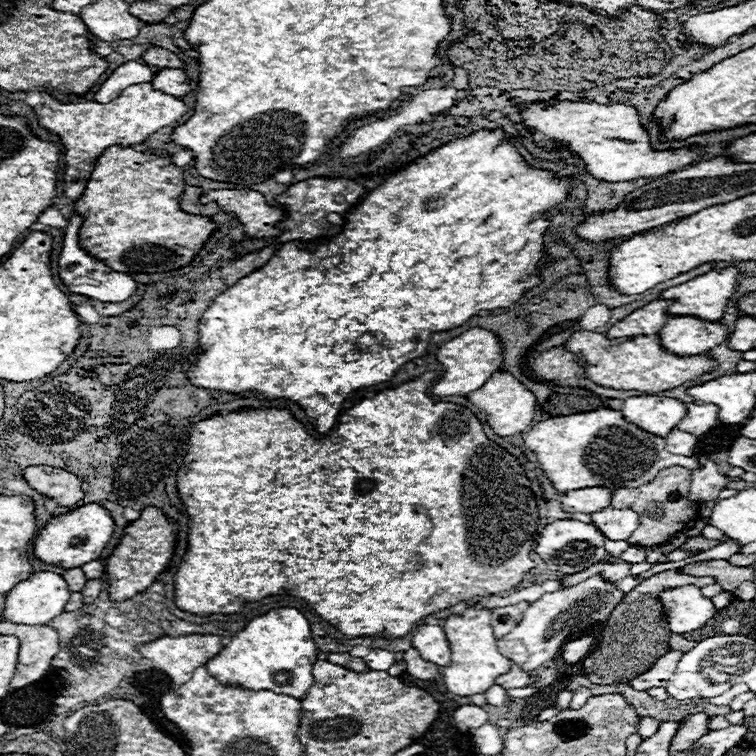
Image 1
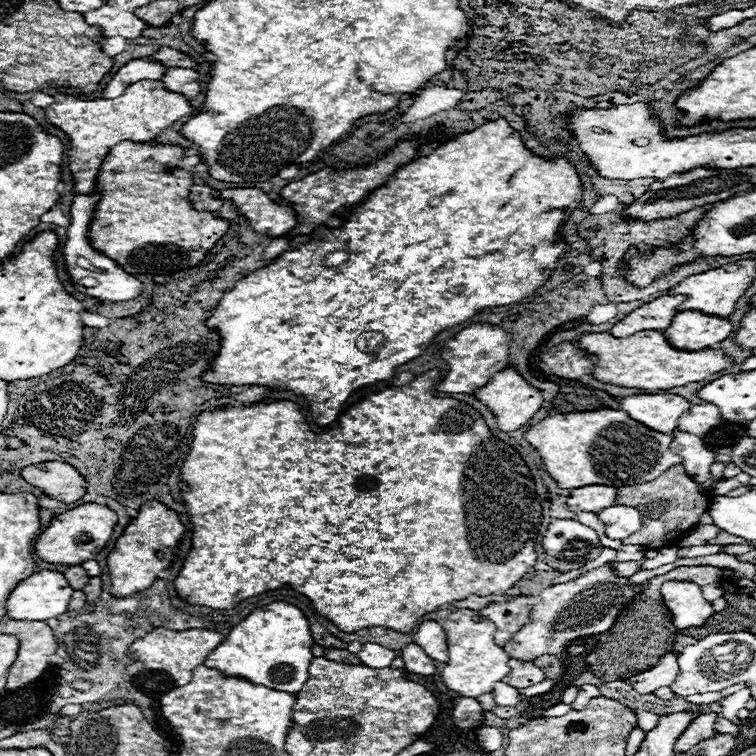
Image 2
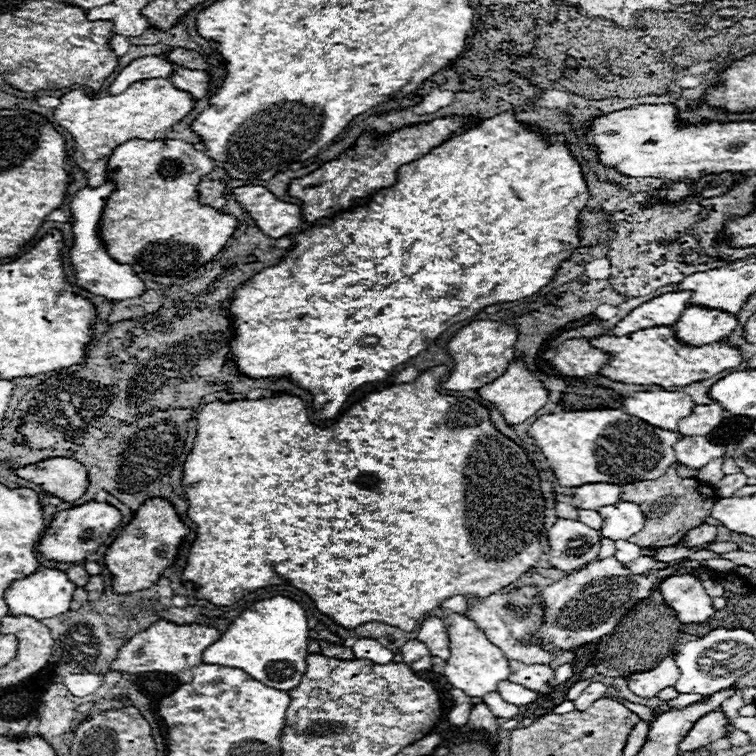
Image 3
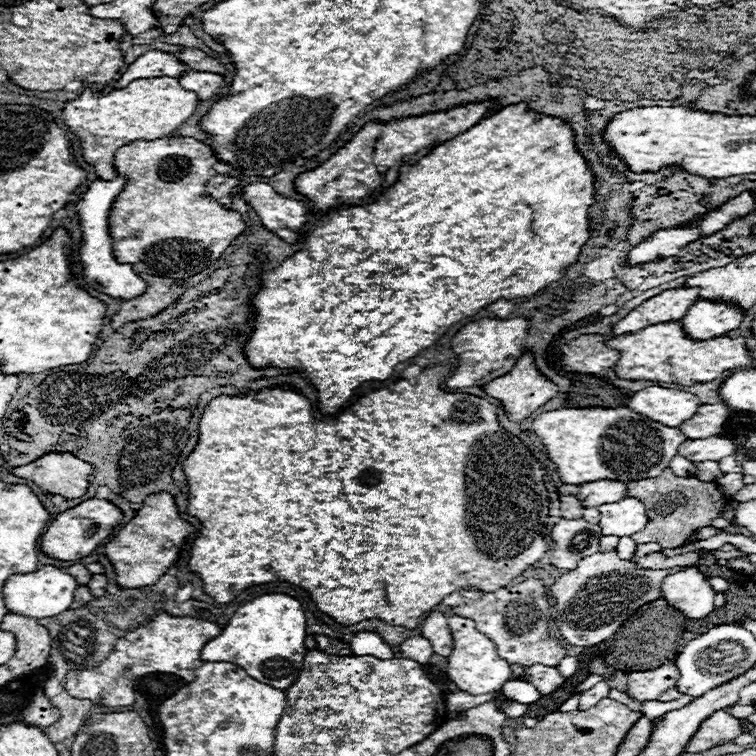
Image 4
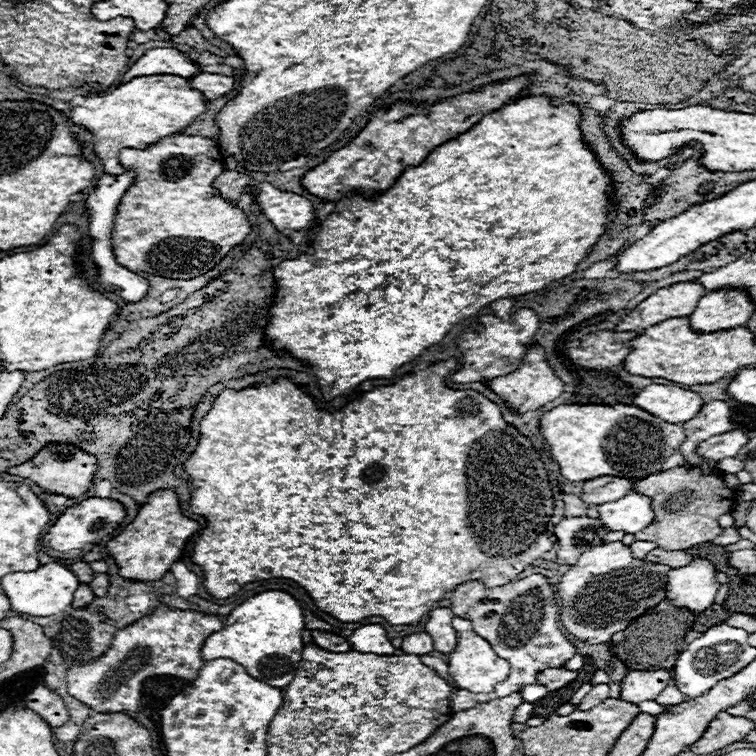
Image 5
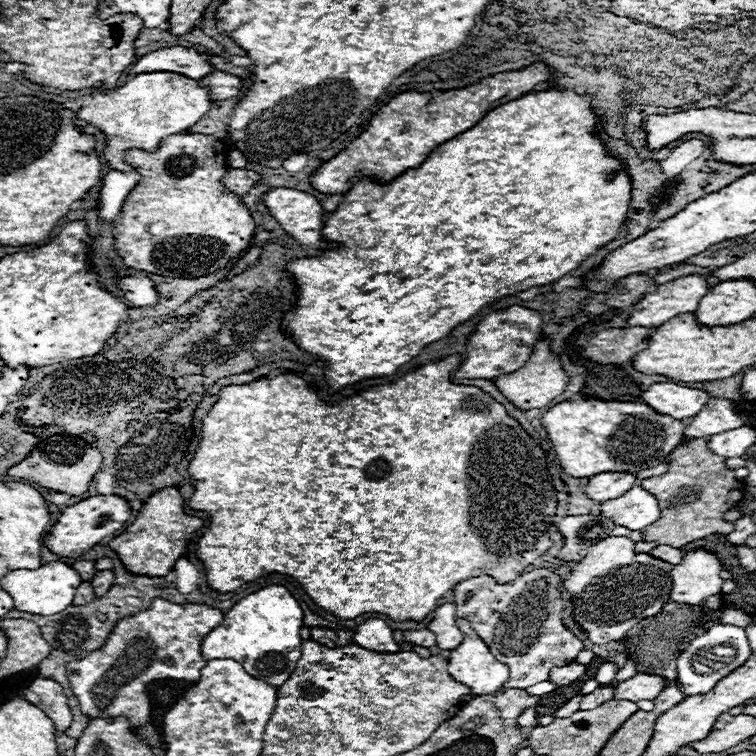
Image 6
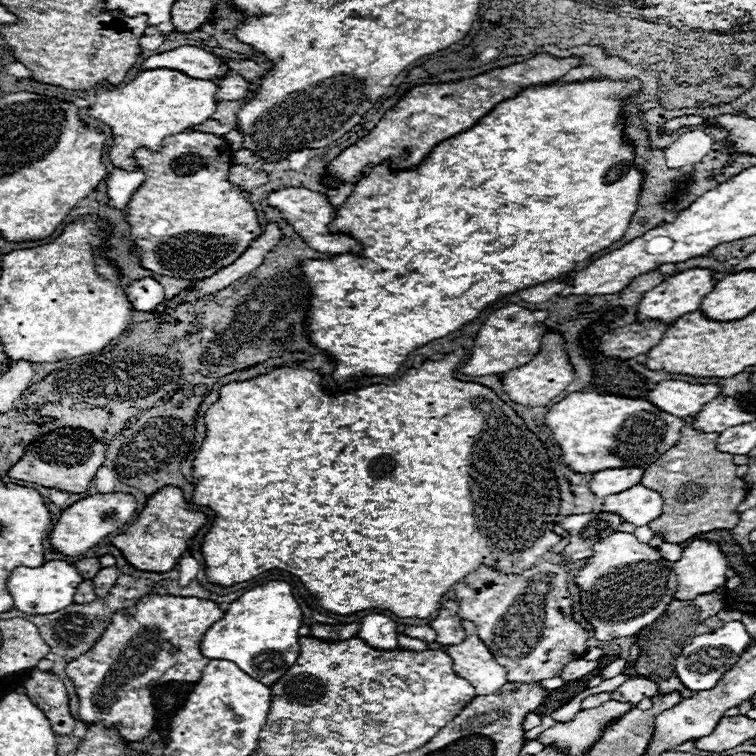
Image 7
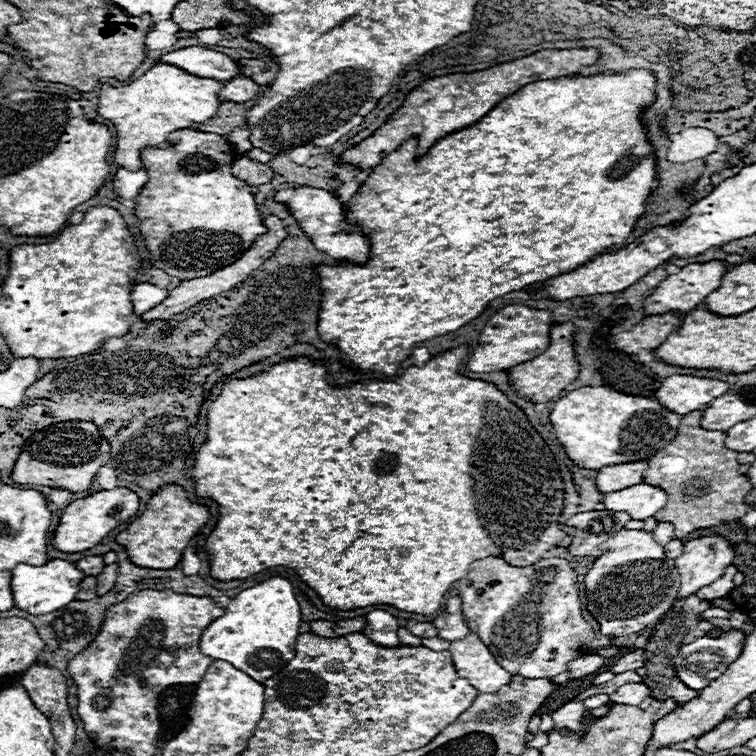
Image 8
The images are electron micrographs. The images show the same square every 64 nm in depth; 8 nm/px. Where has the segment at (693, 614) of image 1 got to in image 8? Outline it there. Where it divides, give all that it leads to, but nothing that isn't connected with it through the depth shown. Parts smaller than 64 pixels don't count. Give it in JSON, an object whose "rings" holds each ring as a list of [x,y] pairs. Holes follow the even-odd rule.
{"rings":[[[702,536],[684,544],[684,552],[676,558],[676,568],[680,572],[680,598],[694,594],[698,588],[714,582],[724,574],[724,568],[734,560],[734,546],[722,536]]]}

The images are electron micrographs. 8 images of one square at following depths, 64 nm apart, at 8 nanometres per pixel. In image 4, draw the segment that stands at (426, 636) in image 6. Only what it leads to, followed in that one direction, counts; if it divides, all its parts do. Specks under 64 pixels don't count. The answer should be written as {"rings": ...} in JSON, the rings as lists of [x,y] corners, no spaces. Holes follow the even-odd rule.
{"rings":[[[412,636],[412,638],[404,640],[400,644],[400,650],[402,650],[404,658],[412,658],[412,660],[416,660],[422,666],[428,664],[428,660],[432,656],[432,644],[424,636]]]}

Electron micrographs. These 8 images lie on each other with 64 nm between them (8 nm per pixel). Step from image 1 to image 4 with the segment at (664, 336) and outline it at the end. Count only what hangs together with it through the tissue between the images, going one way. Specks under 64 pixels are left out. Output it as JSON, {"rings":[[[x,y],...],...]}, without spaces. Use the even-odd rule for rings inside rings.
{"rings":[[[698,300],[684,316],[682,326],[694,340],[708,340],[736,330],[744,320],[744,310],[736,304]]]}

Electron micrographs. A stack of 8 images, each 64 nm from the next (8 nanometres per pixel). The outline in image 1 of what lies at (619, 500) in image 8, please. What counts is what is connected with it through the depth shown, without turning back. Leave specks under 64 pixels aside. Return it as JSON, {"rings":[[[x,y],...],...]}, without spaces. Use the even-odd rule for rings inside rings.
{"rings":[[[604,508],[592,514],[594,524],[610,540],[628,540],[628,536],[638,528],[638,512],[630,508]]]}

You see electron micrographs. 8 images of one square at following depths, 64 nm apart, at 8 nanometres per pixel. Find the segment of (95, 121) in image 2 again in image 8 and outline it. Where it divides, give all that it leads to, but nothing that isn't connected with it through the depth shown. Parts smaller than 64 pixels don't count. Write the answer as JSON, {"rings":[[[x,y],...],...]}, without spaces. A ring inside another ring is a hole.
{"rings":[[[156,64],[144,76],[132,80],[124,86],[102,84],[98,98],[98,112],[112,120],[116,126],[118,146],[114,152],[114,162],[128,170],[144,168],[140,152],[148,146],[168,146],[166,136],[180,128],[190,128],[192,124],[204,124],[214,118],[220,106],[218,90],[224,82],[188,74],[172,64]]]}

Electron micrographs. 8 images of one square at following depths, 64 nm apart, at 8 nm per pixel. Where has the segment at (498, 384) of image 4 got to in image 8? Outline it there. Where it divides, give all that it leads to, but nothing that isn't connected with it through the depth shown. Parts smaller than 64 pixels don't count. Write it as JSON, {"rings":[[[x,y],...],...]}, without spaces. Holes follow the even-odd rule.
{"rings":[[[572,322],[554,324],[550,330],[550,346],[546,348],[546,352],[510,368],[510,380],[514,382],[514,388],[522,398],[528,398],[532,402],[550,402],[580,374],[580,364],[574,352],[574,332],[576,328]]]}

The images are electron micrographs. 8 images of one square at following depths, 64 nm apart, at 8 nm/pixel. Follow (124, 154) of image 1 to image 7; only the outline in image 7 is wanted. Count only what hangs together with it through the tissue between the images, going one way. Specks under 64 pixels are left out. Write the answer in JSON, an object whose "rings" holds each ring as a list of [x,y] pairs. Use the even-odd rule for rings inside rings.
{"rings":[[[192,130],[172,134],[166,138],[166,148],[162,152],[152,152],[148,148],[136,150],[136,162],[138,168],[144,170],[146,182],[128,202],[126,214],[132,226],[134,242],[142,250],[144,268],[164,276],[202,280],[240,258],[252,244],[252,240],[262,234],[256,210],[250,202],[250,194],[228,180],[228,170],[232,166],[232,148],[222,136]]]}

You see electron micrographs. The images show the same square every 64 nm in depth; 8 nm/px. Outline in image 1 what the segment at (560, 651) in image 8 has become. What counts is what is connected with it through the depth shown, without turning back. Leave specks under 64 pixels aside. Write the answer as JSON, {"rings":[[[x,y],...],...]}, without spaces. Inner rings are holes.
{"rings":[[[518,602],[518,604],[512,604],[512,606],[494,608],[492,610],[492,628],[496,632],[496,638],[506,636],[516,624],[520,624],[528,606],[530,606],[528,602]]]}

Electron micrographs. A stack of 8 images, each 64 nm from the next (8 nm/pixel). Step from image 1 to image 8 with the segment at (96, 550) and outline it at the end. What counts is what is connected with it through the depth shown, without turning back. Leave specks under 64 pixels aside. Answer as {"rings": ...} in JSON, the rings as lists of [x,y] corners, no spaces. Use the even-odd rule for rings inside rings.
{"rings":[[[112,488],[112,490],[94,492],[86,498],[74,500],[64,510],[52,542],[62,552],[84,552],[88,548],[94,548],[96,544],[100,544],[100,540],[106,538],[118,524],[132,518],[138,512],[138,508],[140,508],[140,498],[136,496],[136,492],[132,492],[128,488]]]}

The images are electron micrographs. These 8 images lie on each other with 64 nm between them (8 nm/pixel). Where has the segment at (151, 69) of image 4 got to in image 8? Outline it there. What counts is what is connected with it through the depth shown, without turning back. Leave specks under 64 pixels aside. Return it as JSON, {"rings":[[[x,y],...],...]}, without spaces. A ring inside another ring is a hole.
{"rings":[[[190,46],[190,48],[182,48],[170,54],[164,54],[160,58],[160,62],[166,64],[174,64],[178,68],[184,68],[196,76],[204,76],[204,78],[216,78],[216,80],[232,80],[236,76],[242,76],[240,66],[234,58],[210,50],[210,48],[202,48],[202,46]]]}

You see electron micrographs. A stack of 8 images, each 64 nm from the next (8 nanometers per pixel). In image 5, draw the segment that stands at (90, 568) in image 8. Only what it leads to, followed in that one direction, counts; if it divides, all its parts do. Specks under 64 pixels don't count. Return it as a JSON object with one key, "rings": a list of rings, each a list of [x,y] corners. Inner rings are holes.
{"rings":[[[76,562],[76,564],[72,564],[72,566],[70,566],[70,570],[72,570],[72,572],[76,572],[76,576],[78,576],[80,584],[90,584],[90,580],[94,578],[94,572],[90,570],[88,562]]]}

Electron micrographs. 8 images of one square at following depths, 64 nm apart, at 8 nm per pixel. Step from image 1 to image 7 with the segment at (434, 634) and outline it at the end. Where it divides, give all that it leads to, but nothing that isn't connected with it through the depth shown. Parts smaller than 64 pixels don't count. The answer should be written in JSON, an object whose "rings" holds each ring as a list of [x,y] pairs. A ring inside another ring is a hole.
{"rings":[[[448,600],[442,604],[442,608],[438,610],[438,616],[432,620],[432,628],[438,632],[438,642],[452,646],[452,644],[460,644],[466,636],[466,630],[460,626],[460,616],[458,616],[458,608],[460,604],[456,600]]]}

